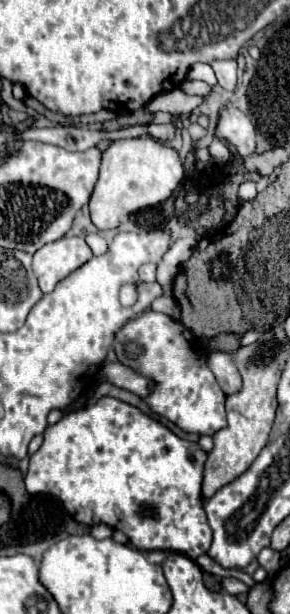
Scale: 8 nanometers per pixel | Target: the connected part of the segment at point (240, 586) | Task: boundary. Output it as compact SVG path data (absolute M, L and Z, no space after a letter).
M223 578L221 586L223 586L225 592L249 592L249 588L237 578Z

